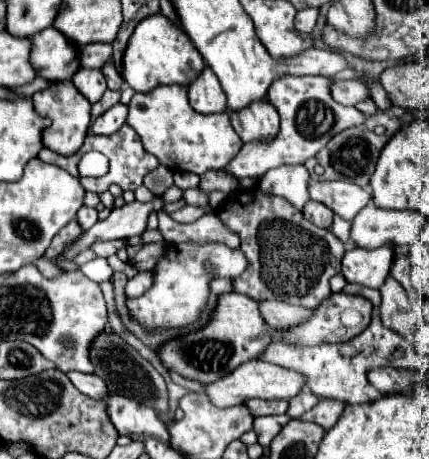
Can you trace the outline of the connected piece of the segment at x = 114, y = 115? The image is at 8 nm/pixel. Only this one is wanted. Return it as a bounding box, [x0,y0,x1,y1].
[89,104,127,136]

